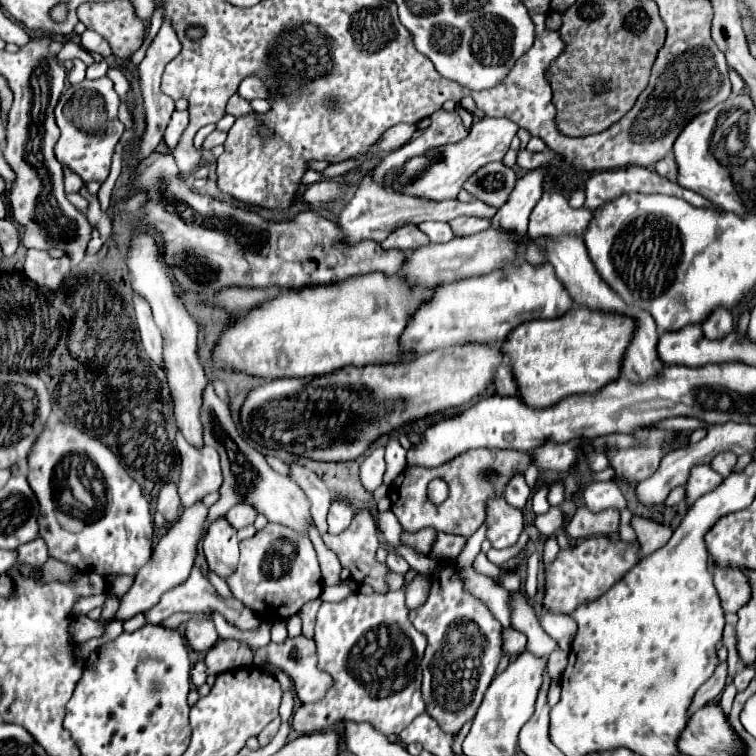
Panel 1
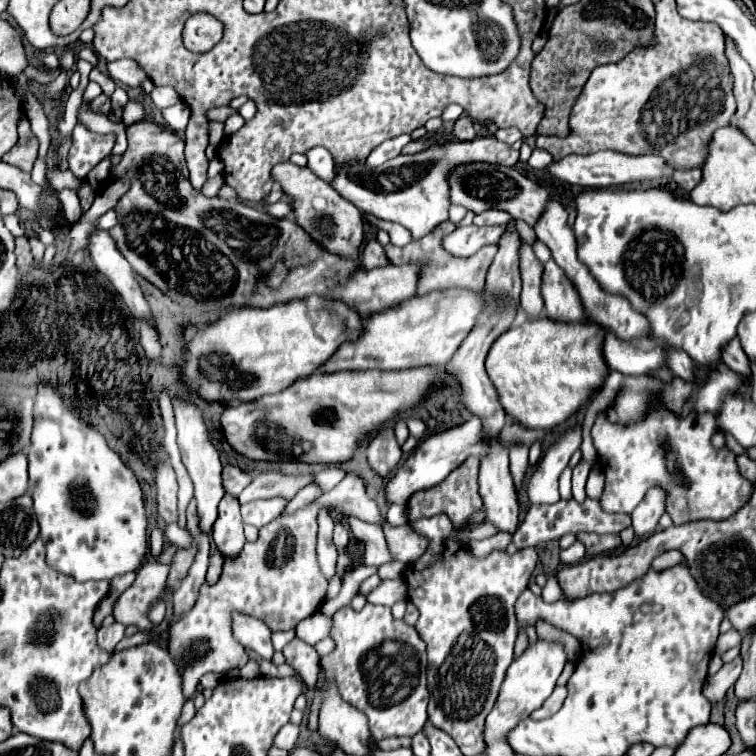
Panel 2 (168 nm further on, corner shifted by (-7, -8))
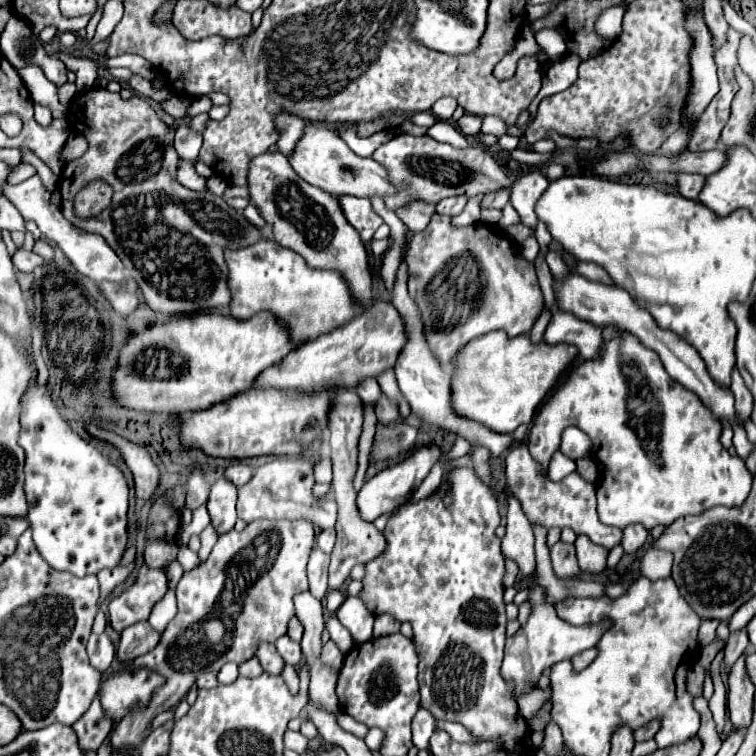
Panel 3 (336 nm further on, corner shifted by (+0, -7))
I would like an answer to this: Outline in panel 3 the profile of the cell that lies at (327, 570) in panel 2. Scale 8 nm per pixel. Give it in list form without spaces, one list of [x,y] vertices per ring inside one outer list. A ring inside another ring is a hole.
[[[313,548],[309,556],[309,564],[307,564],[307,576],[309,576],[309,592],[317,596],[319,600],[323,600],[329,590],[327,566],[329,566],[329,556],[321,552],[319,548]]]

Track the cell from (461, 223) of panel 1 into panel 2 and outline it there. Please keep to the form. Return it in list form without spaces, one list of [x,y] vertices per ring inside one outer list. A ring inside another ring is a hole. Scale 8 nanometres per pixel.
[[[488,209],[474,217],[474,225],[502,225],[502,223],[508,223],[510,219],[512,219],[510,213],[504,213],[498,209]]]

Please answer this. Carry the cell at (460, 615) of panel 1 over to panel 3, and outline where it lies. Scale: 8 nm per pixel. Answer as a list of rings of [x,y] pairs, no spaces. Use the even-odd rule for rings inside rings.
[[[455,468],[455,472],[451,472],[449,480],[451,480],[451,486],[447,482],[447,486],[443,486],[443,490],[439,494],[435,494],[433,498],[425,498],[421,502],[401,506],[399,512],[387,522],[387,528],[383,532],[387,536],[389,548],[381,556],[377,556],[377,560],[367,562],[367,574],[363,578],[363,592],[361,592],[359,598],[365,602],[365,606],[367,606],[367,610],[371,614],[385,614],[387,612],[387,614],[393,614],[401,622],[411,622],[411,626],[413,626],[413,642],[415,642],[415,648],[417,648],[417,654],[419,654],[421,706],[427,708],[433,714],[435,720],[459,722],[471,734],[479,736],[481,740],[493,740],[493,742],[503,744],[503,748],[509,750],[509,752],[525,754],[525,752],[529,752],[529,732],[525,732],[525,720],[519,714],[517,704],[513,704],[513,698],[509,696],[509,684],[505,684],[505,680],[499,674],[501,660],[503,660],[503,648],[505,648],[505,642],[507,642],[507,636],[505,636],[507,616],[505,616],[505,600],[503,600],[503,592],[505,592],[505,586],[503,586],[505,558],[503,558],[503,552],[501,552],[501,540],[495,534],[495,528],[501,522],[499,506],[497,506],[497,500],[493,496],[493,492],[481,480],[477,480],[477,476],[473,474],[471,468]],[[445,494],[451,494],[451,498],[453,498],[453,504],[449,508],[443,506],[443,502],[441,502],[441,498]]]

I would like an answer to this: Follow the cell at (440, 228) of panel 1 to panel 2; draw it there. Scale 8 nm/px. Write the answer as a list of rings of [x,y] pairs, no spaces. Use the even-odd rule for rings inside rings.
[[[504,225],[458,227],[454,233],[444,237],[444,249],[456,257],[470,257],[480,247],[500,241],[500,233],[504,233]]]

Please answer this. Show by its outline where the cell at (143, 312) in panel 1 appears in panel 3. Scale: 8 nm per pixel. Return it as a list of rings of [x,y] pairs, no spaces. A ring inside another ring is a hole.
[[[35,174],[29,180],[13,186],[13,184],[5,184],[3,186],[3,194],[17,206],[17,210],[21,212],[21,216],[25,218],[25,222],[35,222],[37,228],[41,230],[41,234],[55,242],[65,256],[73,262],[73,266],[85,274],[87,278],[91,278],[93,282],[113,282],[113,284],[125,284],[127,276],[125,276],[125,268],[121,264],[121,260],[117,258],[117,254],[109,248],[109,244],[105,244],[105,240],[99,234],[91,234],[85,232],[81,228],[77,228],[75,224],[71,224],[69,220],[65,220],[65,216],[61,214],[59,206],[51,204],[51,192],[43,186],[41,178]]]

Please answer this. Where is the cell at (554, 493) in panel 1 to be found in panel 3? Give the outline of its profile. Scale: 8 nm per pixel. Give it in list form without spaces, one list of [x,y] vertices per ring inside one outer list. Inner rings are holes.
[[[555,452],[551,464],[549,464],[549,480],[561,482],[565,476],[569,476],[575,470],[575,460],[567,458],[561,452]]]

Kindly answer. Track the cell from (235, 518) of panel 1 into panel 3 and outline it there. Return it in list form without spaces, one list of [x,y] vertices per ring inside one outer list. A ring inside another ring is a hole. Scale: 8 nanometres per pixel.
[[[313,444],[309,452],[303,452],[295,460],[273,460],[261,468],[257,468],[255,476],[249,484],[239,488],[239,500],[237,500],[237,514],[245,522],[253,522],[259,518],[269,520],[281,520],[281,518],[307,518],[313,520],[319,528],[335,526],[337,522],[337,504],[335,502],[323,502],[311,494],[311,488],[315,484],[313,480],[313,460],[319,456],[319,444]]]

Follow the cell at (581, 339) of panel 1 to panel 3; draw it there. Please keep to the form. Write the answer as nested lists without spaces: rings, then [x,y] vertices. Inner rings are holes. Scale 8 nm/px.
[[[489,332],[489,336],[481,336],[477,340],[471,340],[463,352],[455,358],[455,370],[453,370],[453,404],[455,412],[485,424],[487,428],[503,434],[513,434],[521,424],[531,426],[537,408],[543,404],[545,396],[559,384],[561,376],[567,372],[567,368],[573,364],[573,360],[579,356],[579,350],[571,344],[547,344],[541,340],[539,344],[531,342],[529,334],[519,334],[515,338],[507,338],[505,332]]]

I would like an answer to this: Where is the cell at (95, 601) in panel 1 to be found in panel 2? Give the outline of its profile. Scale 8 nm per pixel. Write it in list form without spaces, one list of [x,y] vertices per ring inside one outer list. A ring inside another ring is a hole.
[[[144,561],[138,569],[136,581],[120,595],[114,605],[114,617],[124,625],[138,625],[140,631],[148,631],[152,621],[148,621],[148,609],[154,599],[164,591],[164,581],[168,579],[168,565],[158,561]]]

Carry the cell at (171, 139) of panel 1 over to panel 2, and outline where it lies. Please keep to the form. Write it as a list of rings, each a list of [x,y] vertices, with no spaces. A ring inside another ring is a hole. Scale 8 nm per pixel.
[[[176,103],[176,105],[172,105],[172,107],[166,107],[166,109],[162,111],[162,115],[164,115],[164,119],[166,119],[166,123],[168,123],[168,127],[170,127],[172,131],[176,131],[178,135],[184,135],[186,125],[188,125],[188,119],[190,119],[190,109],[188,109],[188,105]]]

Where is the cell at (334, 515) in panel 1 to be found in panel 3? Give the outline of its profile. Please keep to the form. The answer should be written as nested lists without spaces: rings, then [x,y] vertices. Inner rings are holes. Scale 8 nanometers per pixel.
[[[323,530],[323,532],[317,536],[317,546],[319,546],[325,554],[331,552],[333,544],[335,544],[335,530]]]

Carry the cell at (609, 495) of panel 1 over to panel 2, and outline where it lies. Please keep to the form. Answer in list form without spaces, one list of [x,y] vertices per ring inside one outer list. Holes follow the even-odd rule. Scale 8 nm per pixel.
[[[586,497],[582,503],[578,503],[576,499],[568,499],[568,501],[560,499],[552,505],[530,503],[524,521],[518,525],[518,529],[514,533],[514,545],[524,549],[524,547],[536,547],[540,543],[548,543],[552,539],[560,539],[566,533],[586,531],[586,533],[596,533],[596,535],[610,535],[610,533],[620,533],[626,527],[630,527],[630,517],[628,515],[604,513],[596,499]]]

